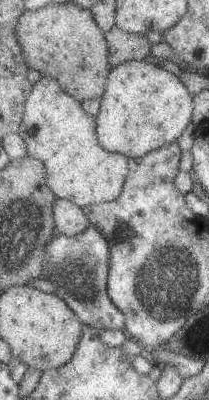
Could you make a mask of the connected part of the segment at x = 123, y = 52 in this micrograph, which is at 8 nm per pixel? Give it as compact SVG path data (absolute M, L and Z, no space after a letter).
M116 26L106 34L110 46L110 61L113 68L134 60L144 60L152 55L153 44L146 35L127 33Z

